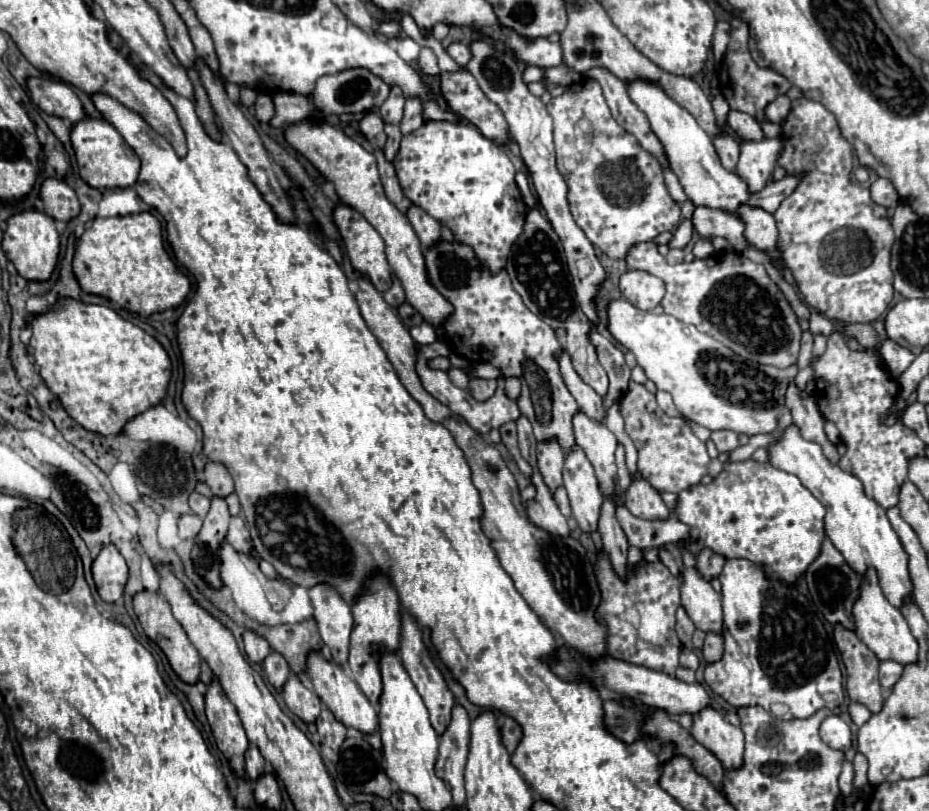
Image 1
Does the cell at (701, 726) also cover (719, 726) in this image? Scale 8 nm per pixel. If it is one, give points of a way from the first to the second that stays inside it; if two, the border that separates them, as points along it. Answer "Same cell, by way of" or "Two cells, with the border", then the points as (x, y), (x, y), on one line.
Same cell, by way of (701, 725)

